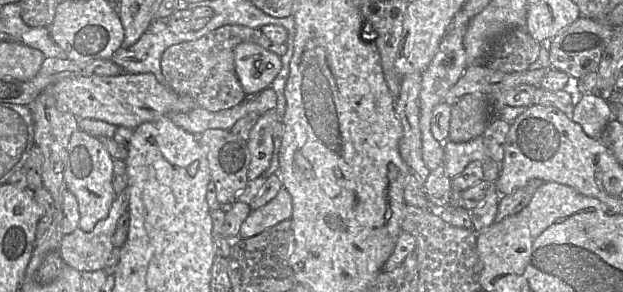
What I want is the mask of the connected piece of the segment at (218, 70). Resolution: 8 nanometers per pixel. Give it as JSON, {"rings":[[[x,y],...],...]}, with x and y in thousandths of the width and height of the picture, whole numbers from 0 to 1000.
{"rings":[[[361,86],[316,137],[268,164],[258,199],[258,236],[266,288],[284,322],[305,329],[318,366],[335,380],[369,373],[385,356],[395,336],[395,318],[377,247],[376,168],[390,144],[411,147],[449,195],[461,175],[459,147],[438,147],[419,99]]]}

